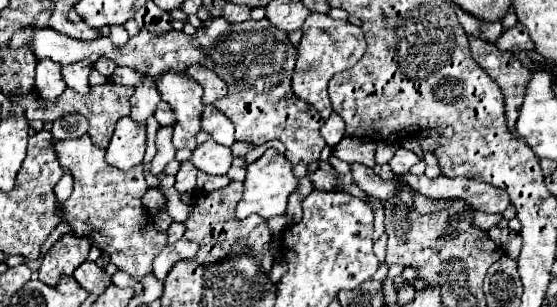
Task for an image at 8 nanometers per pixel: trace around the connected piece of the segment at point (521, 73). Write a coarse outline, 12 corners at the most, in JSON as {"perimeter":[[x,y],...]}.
{"perimeter":[[469,38],[473,60],[501,86],[511,134],[531,72],[495,44]]}

